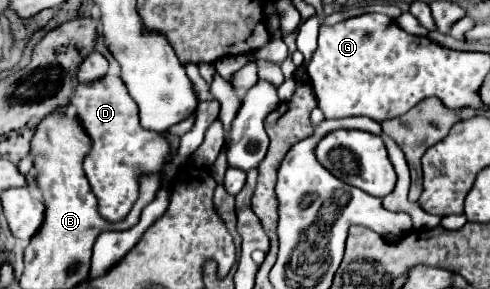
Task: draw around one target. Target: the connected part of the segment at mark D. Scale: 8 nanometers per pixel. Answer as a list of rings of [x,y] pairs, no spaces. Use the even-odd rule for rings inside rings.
[[[108,74],[94,86],[78,86],[72,106],[76,108],[78,124],[92,140],[82,168],[98,199],[100,215],[110,222],[123,220],[139,196],[140,176],[154,174],[168,160],[168,142],[162,134],[140,126],[138,106],[118,76]]]

